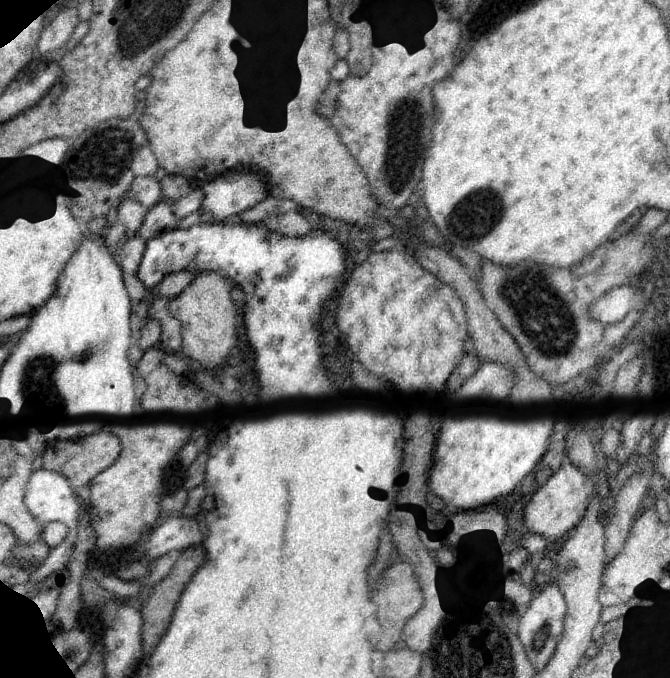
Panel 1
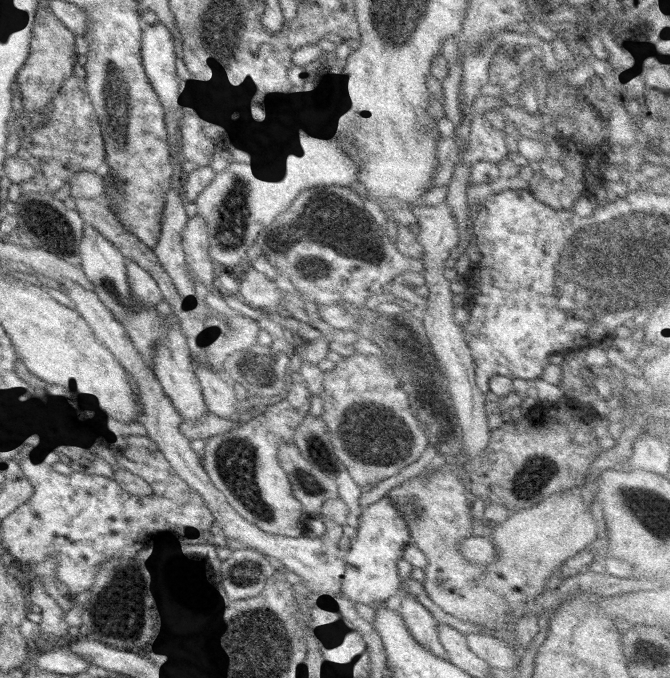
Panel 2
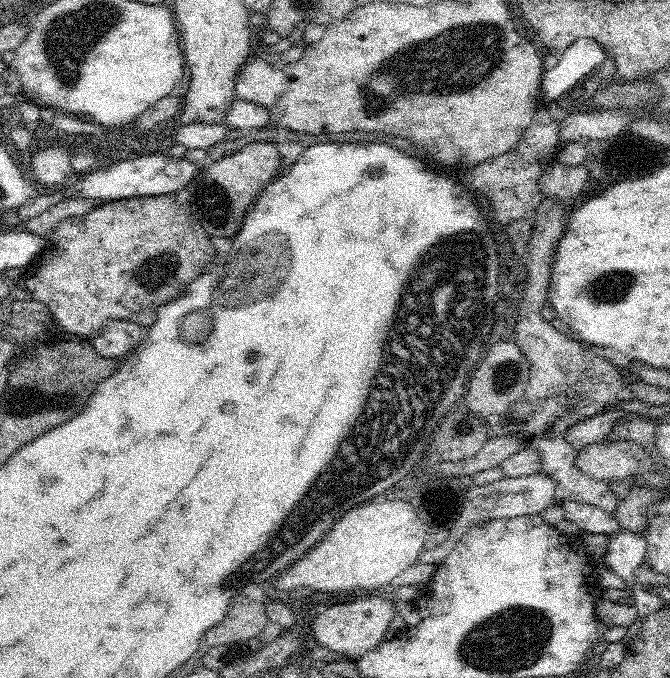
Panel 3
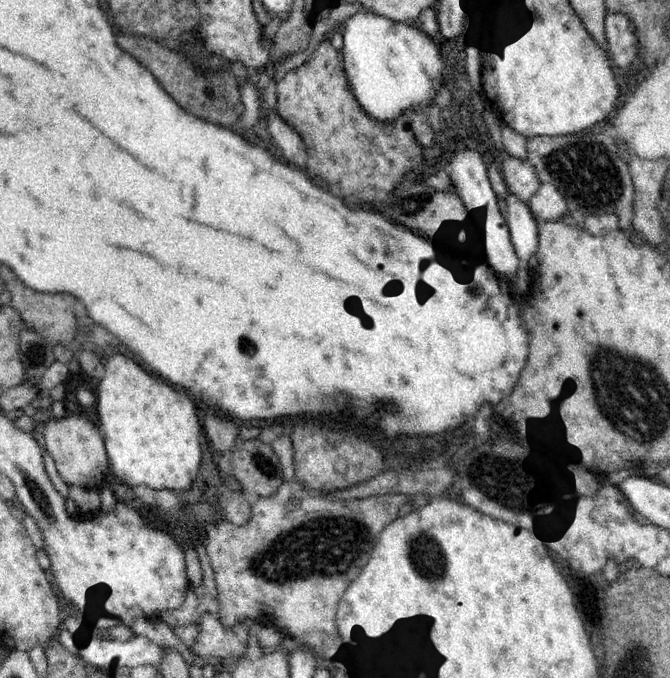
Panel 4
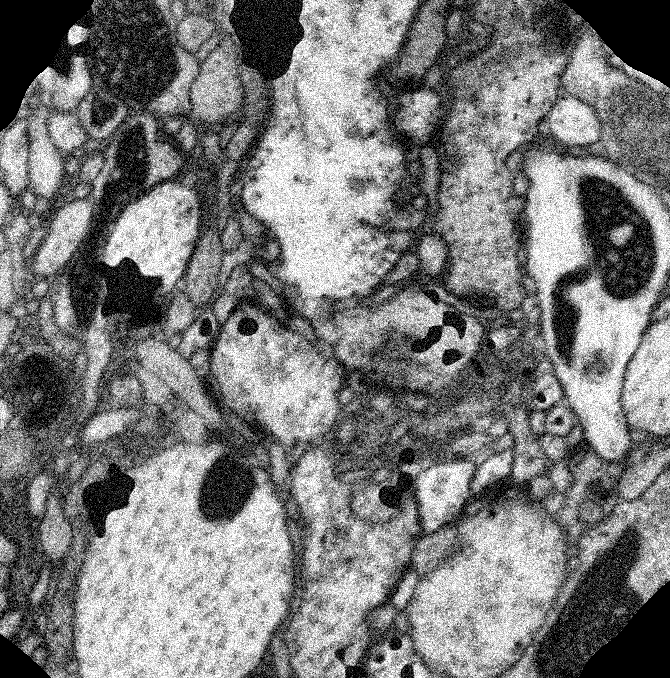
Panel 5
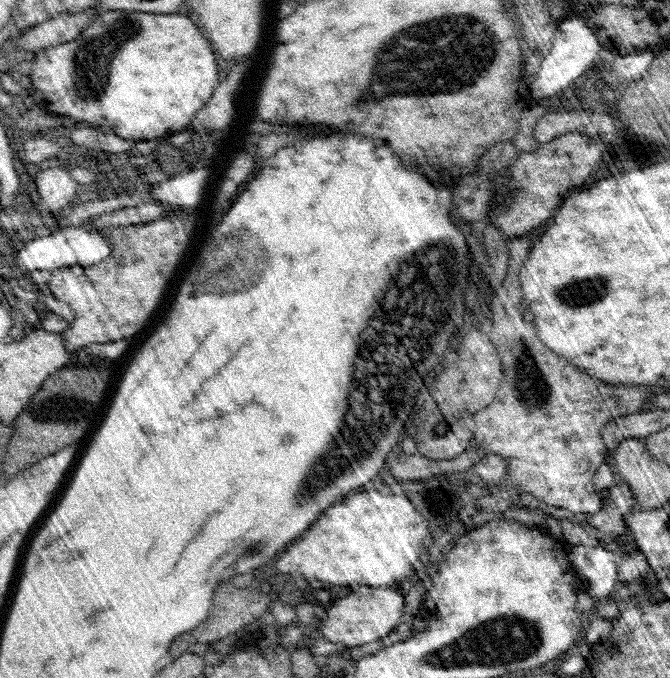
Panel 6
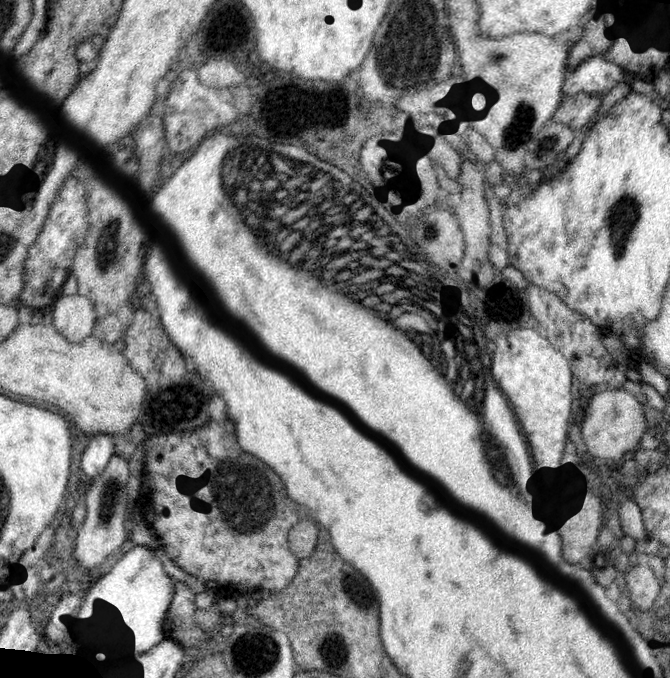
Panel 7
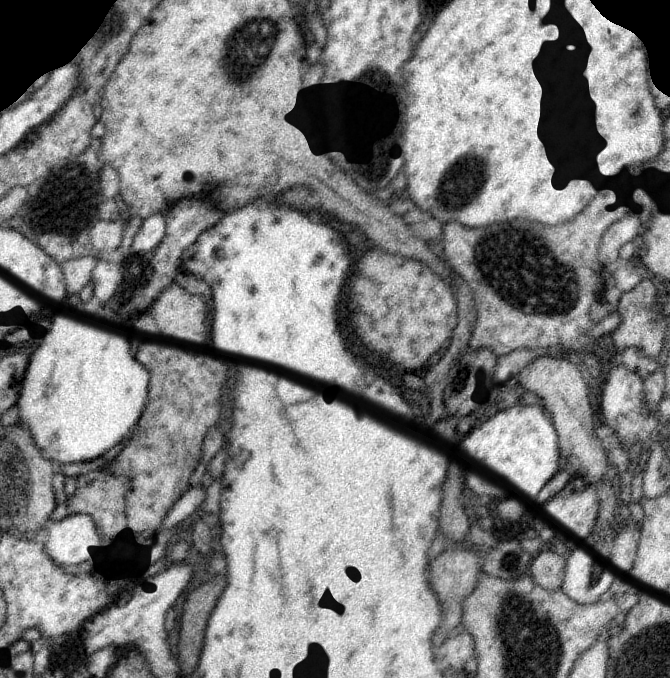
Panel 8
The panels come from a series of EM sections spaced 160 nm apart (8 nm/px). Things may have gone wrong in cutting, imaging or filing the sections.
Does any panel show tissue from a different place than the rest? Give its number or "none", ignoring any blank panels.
2

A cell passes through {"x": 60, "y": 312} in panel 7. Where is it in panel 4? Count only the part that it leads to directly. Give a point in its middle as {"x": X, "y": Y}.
{"x": 547, "y": 205}

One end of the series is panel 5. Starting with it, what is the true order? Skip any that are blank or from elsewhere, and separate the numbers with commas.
5, 1, 8, 4, 6, 3, 7

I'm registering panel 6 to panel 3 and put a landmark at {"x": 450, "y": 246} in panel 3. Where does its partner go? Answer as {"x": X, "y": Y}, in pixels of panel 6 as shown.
{"x": 439, "y": 241}

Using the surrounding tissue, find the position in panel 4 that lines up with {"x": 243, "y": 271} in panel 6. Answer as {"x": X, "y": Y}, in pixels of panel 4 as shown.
{"x": 376, "y": 257}

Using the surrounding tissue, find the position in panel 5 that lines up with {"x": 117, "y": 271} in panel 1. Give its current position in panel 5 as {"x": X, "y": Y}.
{"x": 568, "y": 375}

